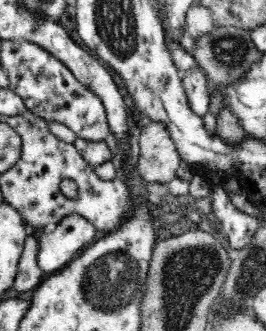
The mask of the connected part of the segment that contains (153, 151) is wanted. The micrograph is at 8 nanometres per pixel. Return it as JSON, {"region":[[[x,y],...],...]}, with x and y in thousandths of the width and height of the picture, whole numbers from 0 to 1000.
{"region":[[[553,366],[526,414],[523,526],[545,553],[620,556],[662,538],[684,489],[620,378]]]}

